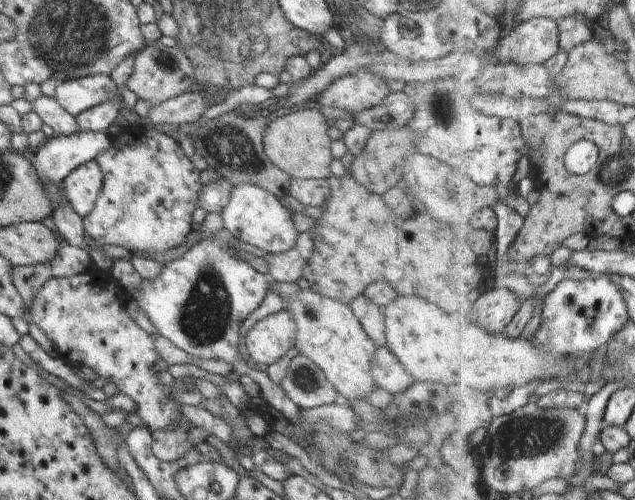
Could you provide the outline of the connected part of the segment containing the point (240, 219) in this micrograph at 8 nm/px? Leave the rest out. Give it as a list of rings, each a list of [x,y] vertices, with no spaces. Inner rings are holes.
[[[246,183],[246,185],[234,186],[230,193],[230,201],[226,203],[226,208],[220,211],[220,215],[224,229],[230,235],[250,246],[264,250],[267,254],[284,253],[296,245],[299,232],[292,222],[289,202],[278,200],[256,185]]]

